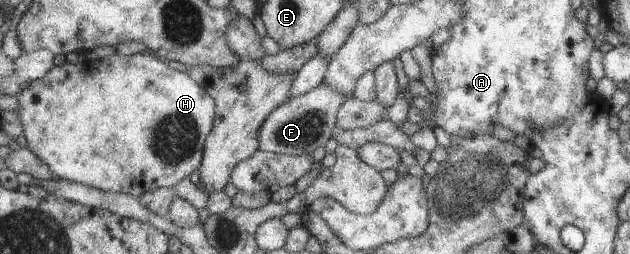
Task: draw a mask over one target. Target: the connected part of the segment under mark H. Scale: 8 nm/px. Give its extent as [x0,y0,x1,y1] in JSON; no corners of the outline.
[17,52,215,198]

